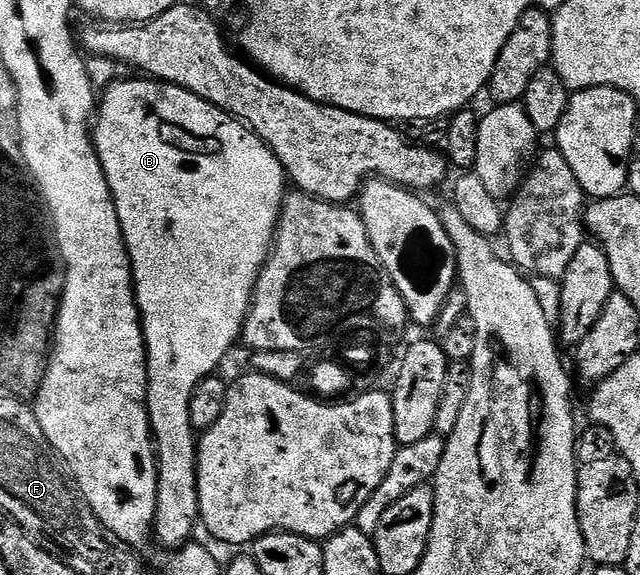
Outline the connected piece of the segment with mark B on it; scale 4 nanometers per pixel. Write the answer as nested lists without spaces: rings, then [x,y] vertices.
[[[118,78],[104,89],[103,95],[100,97],[99,107],[95,112],[95,119],[91,124],[91,135],[93,137],[93,144],[97,147],[97,157],[99,162],[103,166],[105,171],[105,177],[107,178],[107,186],[111,190],[111,198],[115,202],[115,210],[119,214],[119,226],[121,227],[121,233],[125,239],[125,249],[129,251],[129,265],[133,268],[133,293],[137,296],[137,309],[141,312],[141,328],[145,332],[145,354],[147,357],[147,386],[145,387],[145,406],[149,410],[149,426],[153,434],[155,441],[155,451],[157,454],[157,501],[155,502],[155,518],[153,519],[153,531],[152,535],[155,540],[158,540],[161,544],[169,544],[165,546],[181,546],[190,539],[189,536],[193,532],[193,527],[198,527],[199,517],[201,515],[201,507],[199,506],[199,494],[197,493],[197,446],[199,443],[198,437],[195,435],[195,429],[191,418],[189,417],[189,407],[191,406],[191,398],[193,397],[193,391],[197,388],[197,384],[205,379],[207,376],[212,376],[218,371],[217,363],[224,358],[229,352],[229,347],[233,343],[238,343],[239,337],[242,335],[245,326],[245,316],[249,313],[249,302],[253,299],[253,290],[257,287],[257,273],[261,271],[261,267],[265,264],[267,255],[271,250],[273,237],[277,230],[277,221],[281,218],[281,206],[285,201],[287,195],[287,177],[285,175],[285,167],[279,162],[279,158],[275,158],[275,154],[270,150],[267,145],[259,139],[253,132],[252,128],[246,126],[238,117],[228,116],[222,108],[217,108],[209,100],[199,98],[195,94],[191,94],[187,89],[181,88],[177,84],[166,84],[160,80],[154,80],[152,78],[141,78],[145,80],[125,80],[125,78]]]

